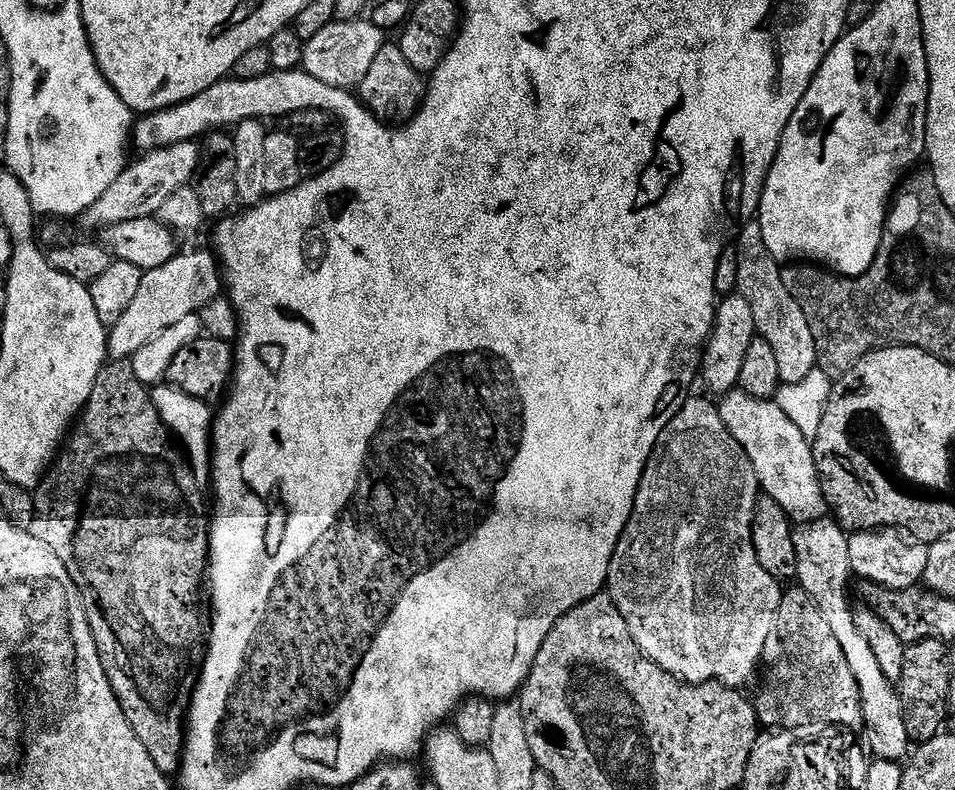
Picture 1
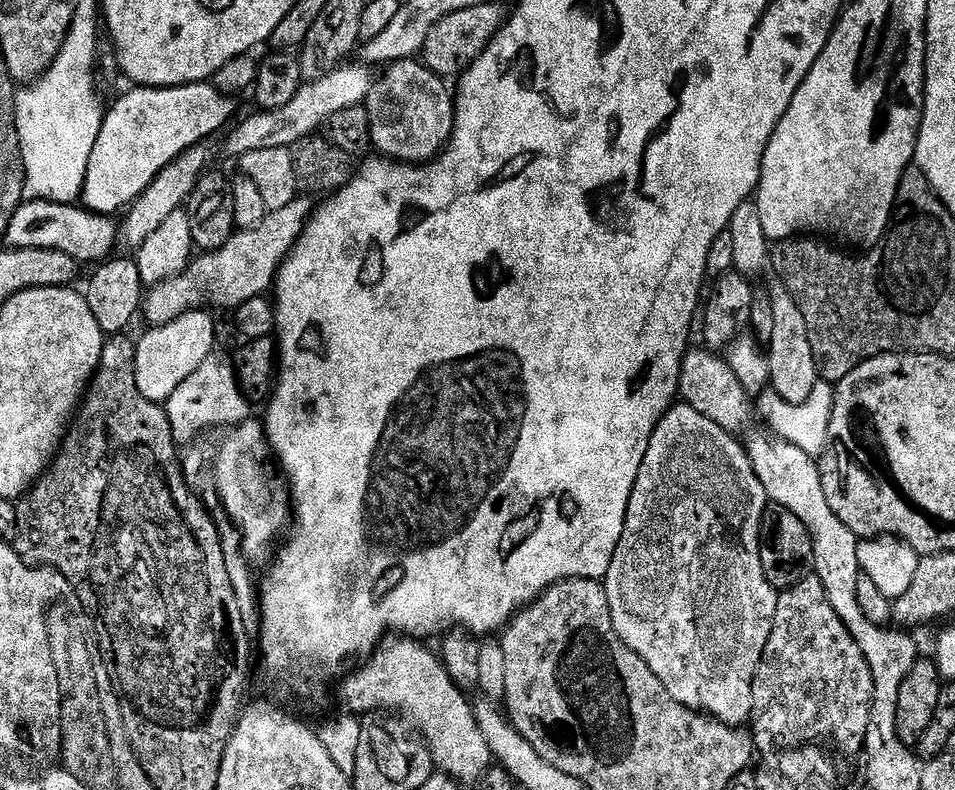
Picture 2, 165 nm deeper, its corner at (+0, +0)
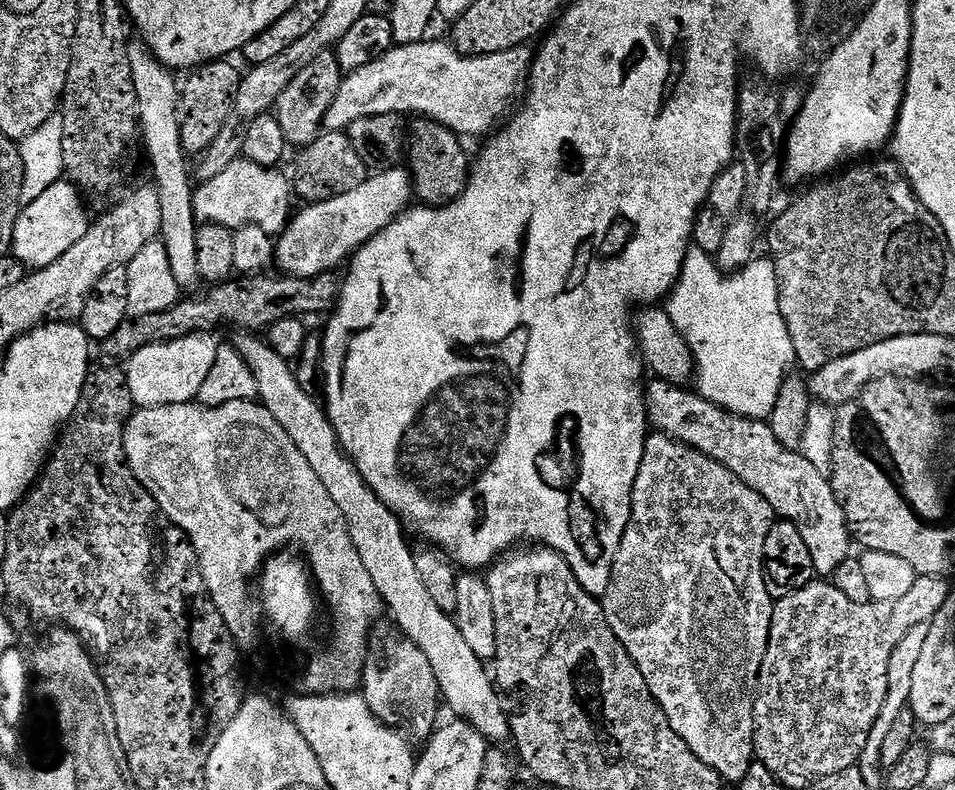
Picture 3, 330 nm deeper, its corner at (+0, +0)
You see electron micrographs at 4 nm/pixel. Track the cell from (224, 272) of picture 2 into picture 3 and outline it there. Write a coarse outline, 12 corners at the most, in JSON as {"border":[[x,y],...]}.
{"border":[[407,167],[305,203],[274,244],[283,275],[332,272],[413,200]]}

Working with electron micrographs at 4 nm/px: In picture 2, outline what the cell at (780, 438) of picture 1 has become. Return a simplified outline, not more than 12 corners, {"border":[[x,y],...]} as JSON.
{"border":[[690,350],[683,403],[726,431],[749,427],[753,397],[727,359]]}

